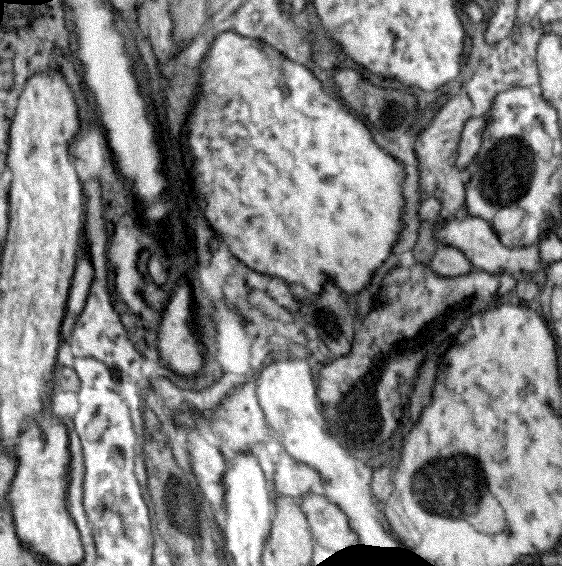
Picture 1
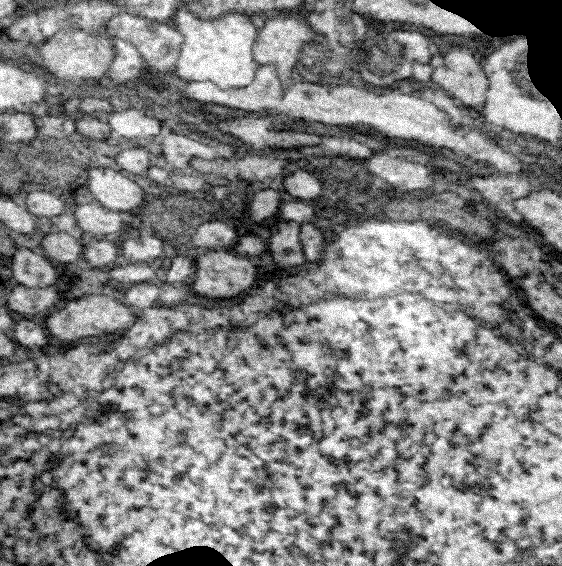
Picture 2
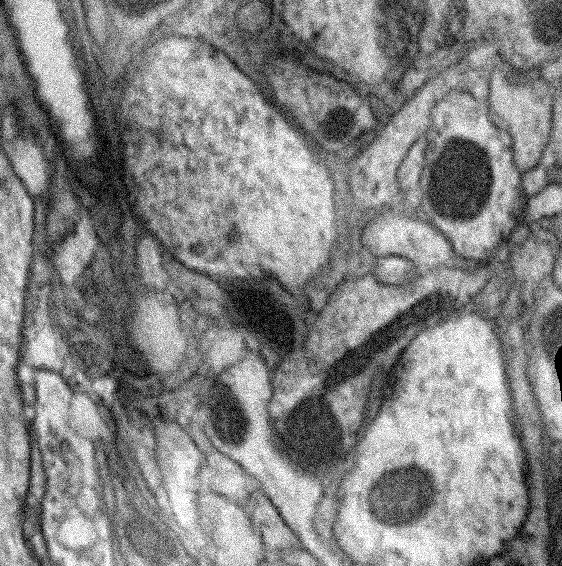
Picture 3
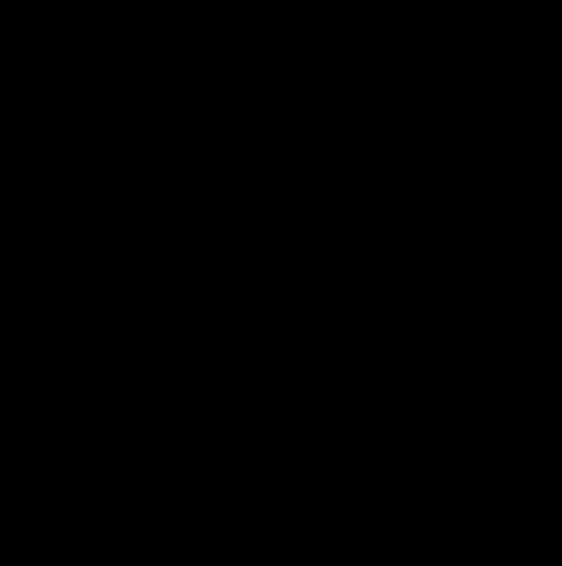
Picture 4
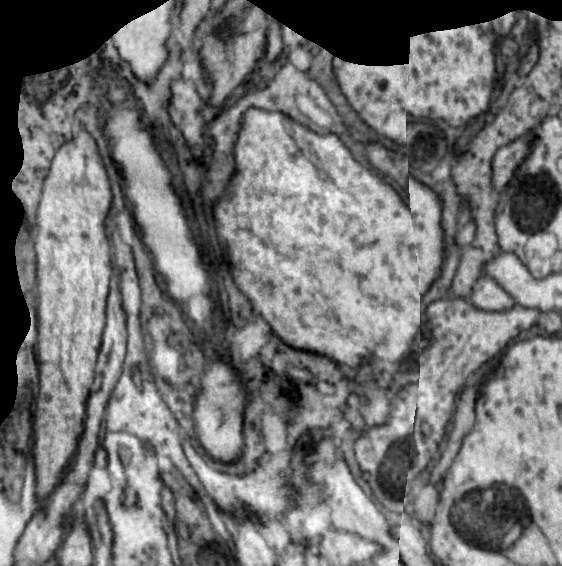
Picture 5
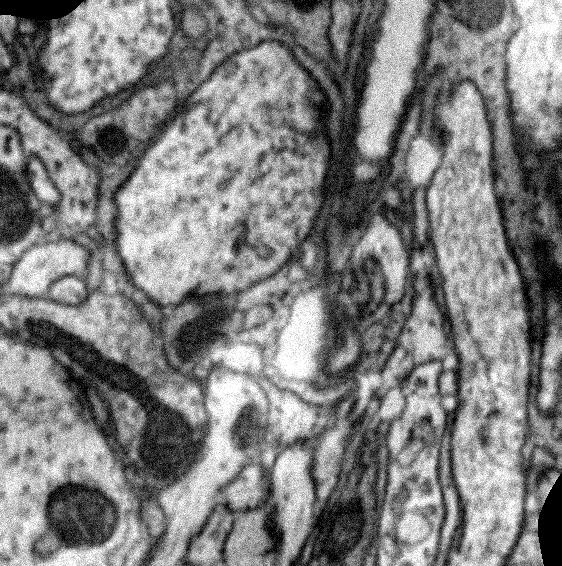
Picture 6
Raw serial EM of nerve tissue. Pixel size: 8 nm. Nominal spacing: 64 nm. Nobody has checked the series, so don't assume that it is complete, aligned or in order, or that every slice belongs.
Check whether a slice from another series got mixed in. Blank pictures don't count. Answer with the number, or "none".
2

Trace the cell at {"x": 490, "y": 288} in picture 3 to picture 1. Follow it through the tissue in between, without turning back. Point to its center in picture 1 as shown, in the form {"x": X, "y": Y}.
{"x": 528, "y": 291}

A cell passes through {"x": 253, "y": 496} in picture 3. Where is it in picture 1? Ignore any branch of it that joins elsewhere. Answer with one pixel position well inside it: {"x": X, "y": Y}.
{"x": 330, "y": 526}

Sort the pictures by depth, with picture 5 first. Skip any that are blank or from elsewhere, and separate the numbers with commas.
5, 1, 6, 3

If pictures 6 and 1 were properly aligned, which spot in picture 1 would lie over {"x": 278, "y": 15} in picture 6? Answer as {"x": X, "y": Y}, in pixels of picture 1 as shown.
{"x": 215, "y": 1}

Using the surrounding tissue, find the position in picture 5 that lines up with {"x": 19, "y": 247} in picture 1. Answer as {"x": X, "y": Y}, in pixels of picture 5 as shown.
{"x": 49, "y": 324}

